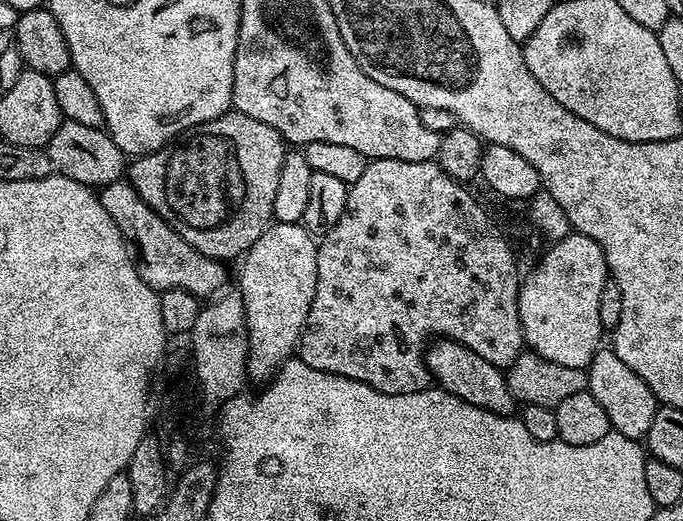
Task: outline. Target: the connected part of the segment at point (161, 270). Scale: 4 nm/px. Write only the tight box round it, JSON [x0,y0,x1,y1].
[98,179,225,298]

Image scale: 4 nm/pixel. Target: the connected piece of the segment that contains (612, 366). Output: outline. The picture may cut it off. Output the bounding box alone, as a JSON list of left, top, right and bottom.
[587,347,658,441]

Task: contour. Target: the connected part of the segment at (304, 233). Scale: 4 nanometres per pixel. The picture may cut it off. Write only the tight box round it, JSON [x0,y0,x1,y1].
[238,222,318,382]

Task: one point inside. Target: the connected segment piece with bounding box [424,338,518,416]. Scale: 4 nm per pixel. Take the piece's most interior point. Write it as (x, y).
(459, 370)

